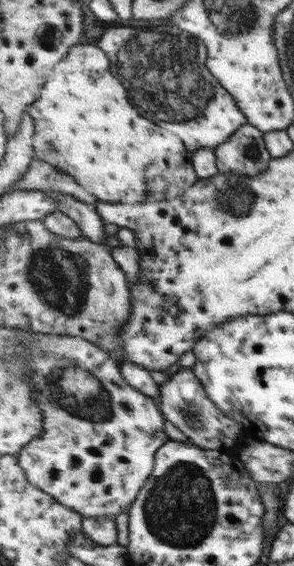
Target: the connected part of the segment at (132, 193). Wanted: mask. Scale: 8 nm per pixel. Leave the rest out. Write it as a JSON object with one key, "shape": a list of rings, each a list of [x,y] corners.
{"shape":[[[84,43],[71,48],[65,60],[55,66],[40,97],[29,108],[36,122],[35,156],[75,177],[99,201],[135,205],[175,199],[200,179],[191,164],[193,154],[178,134],[157,126],[135,106],[131,88],[119,82],[119,74],[111,70],[111,64],[106,51],[97,43]]]}

